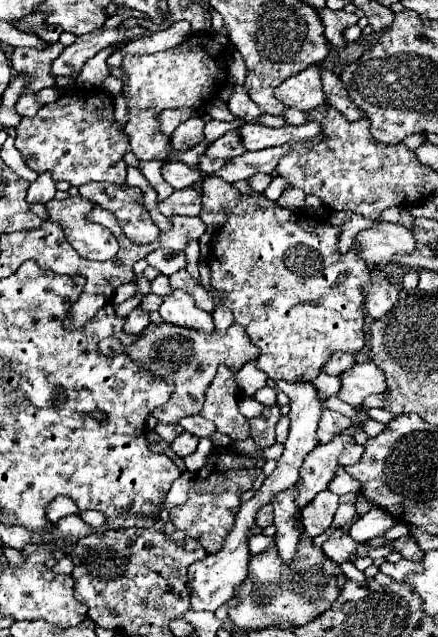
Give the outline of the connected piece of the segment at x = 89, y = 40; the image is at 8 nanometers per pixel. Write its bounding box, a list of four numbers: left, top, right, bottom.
[51,26,145,76]

